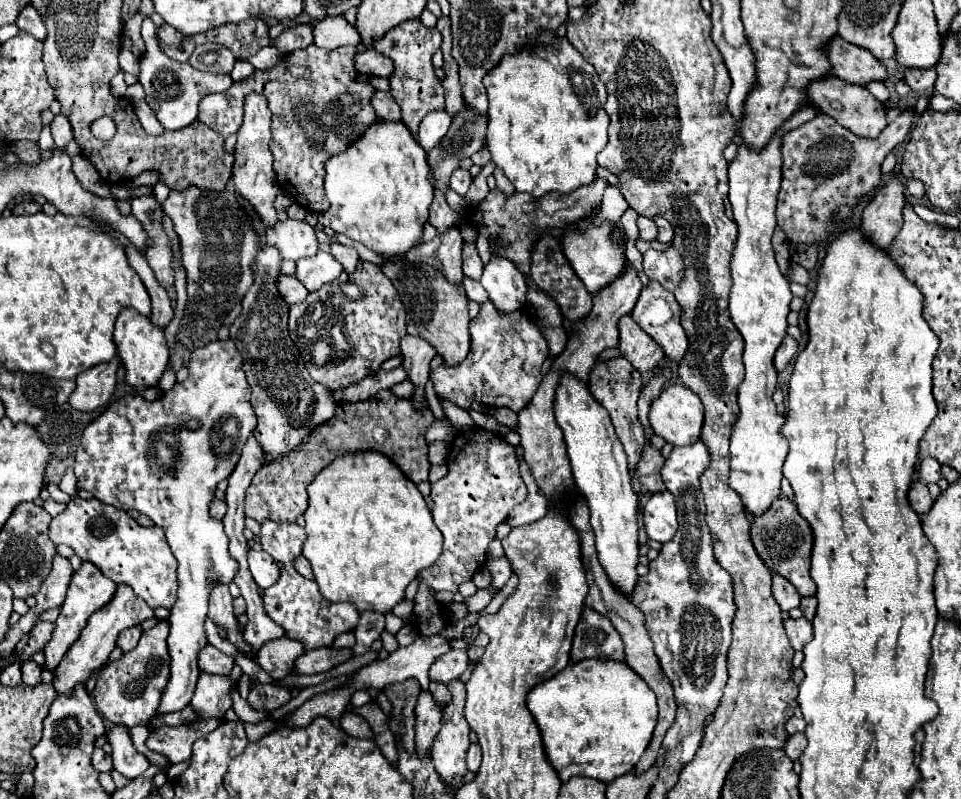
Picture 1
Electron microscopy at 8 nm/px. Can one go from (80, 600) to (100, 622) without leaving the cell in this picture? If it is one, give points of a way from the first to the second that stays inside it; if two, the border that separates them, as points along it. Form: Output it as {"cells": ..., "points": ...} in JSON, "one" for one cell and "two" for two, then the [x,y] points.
{"cells":"two","points":[[54,673],[69,652],[70,646],[80,637],[92,614],[100,611],[102,606],[110,603],[110,600],[114,597],[117,585]]}

